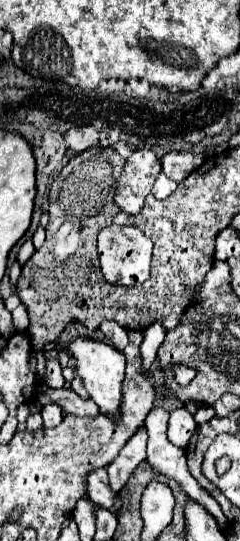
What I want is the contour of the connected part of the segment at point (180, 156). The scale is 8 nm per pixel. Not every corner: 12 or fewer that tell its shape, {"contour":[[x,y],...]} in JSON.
{"contour":[[186,151],[162,157],[162,171],[180,183],[204,157]]}

